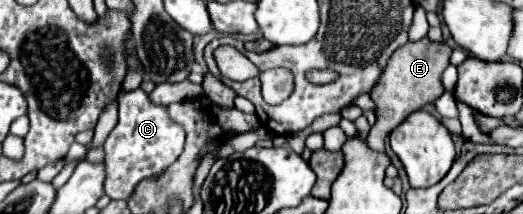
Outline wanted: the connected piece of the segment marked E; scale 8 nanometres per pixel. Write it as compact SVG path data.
M427 38L419 42L409 42L393 52L381 74L381 80L371 90L371 100L377 104L377 112L375 112L377 122L369 130L369 136L365 140L371 150L383 152L385 136L393 128L397 128L409 114L421 110L425 104L431 104L445 92L441 84L441 74L449 66L449 56L451 56L451 48L447 44L435 44Z

